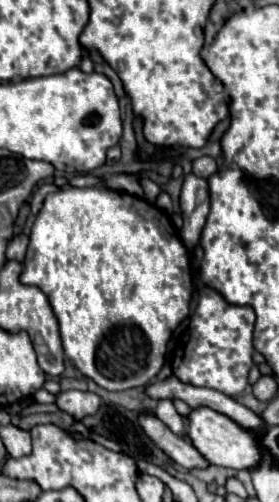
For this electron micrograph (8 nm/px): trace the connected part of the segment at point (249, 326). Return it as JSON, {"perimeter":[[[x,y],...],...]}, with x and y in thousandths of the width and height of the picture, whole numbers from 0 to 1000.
{"perimeter":[[[728,574],[685,645],[627,685],[613,717],[620,745],[685,769],[763,773],[814,789],[864,785],[907,729],[907,653],[914,622],[900,610],[821,606],[763,574]]]}

